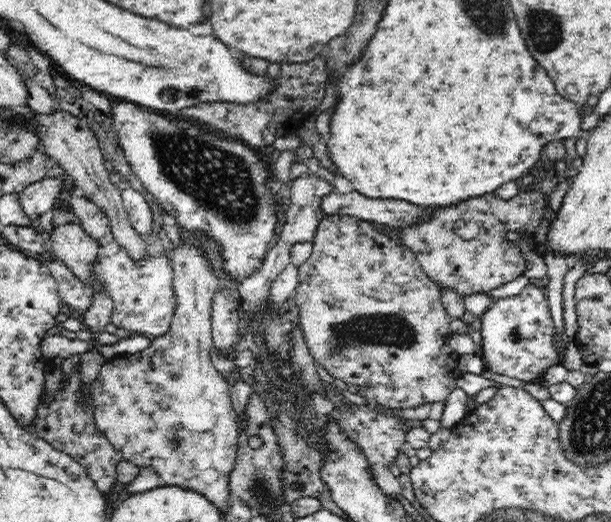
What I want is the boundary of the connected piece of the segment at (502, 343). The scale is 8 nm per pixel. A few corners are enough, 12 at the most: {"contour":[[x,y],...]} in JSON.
{"contour":[[541,283],[481,315],[484,370],[536,383],[563,364]]}

